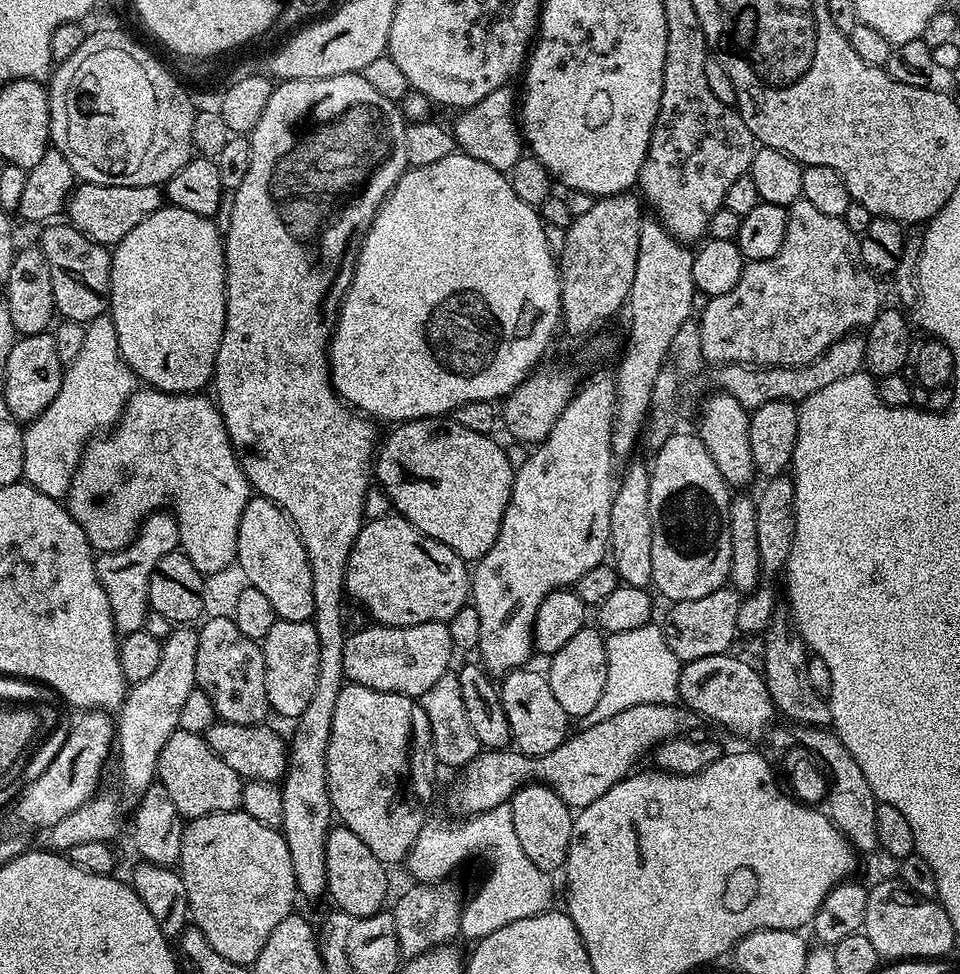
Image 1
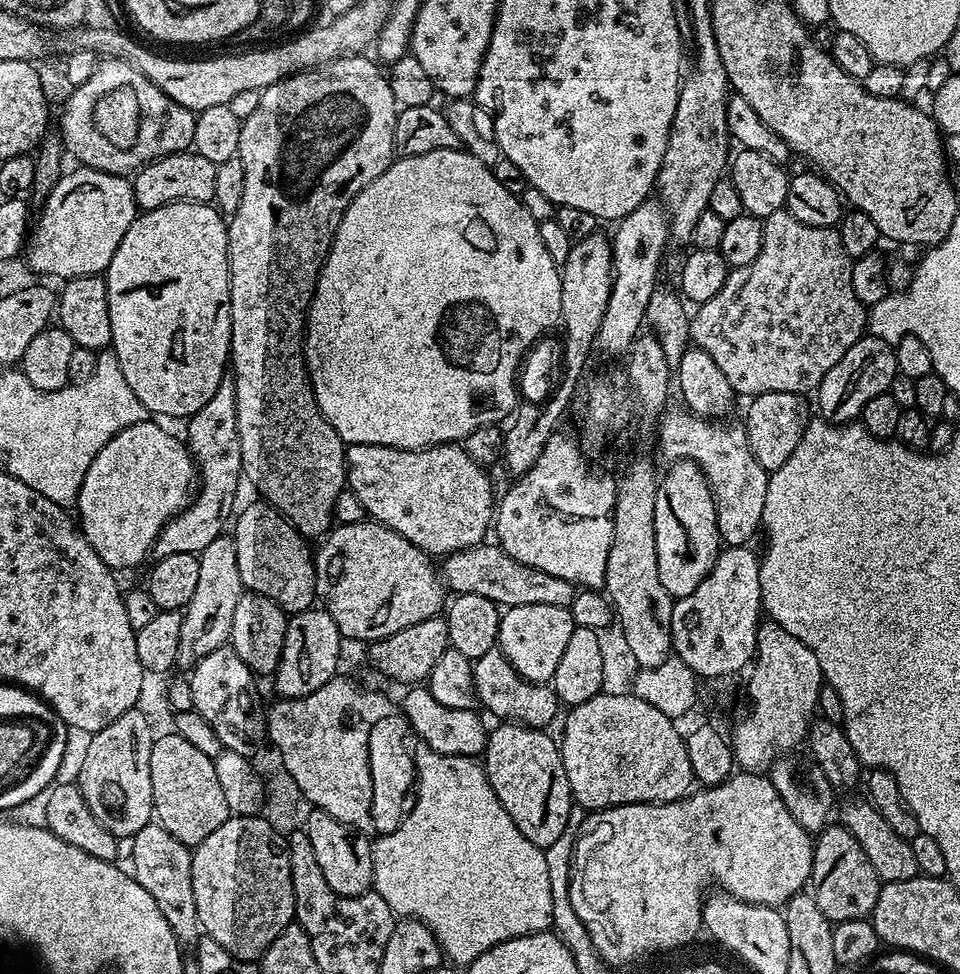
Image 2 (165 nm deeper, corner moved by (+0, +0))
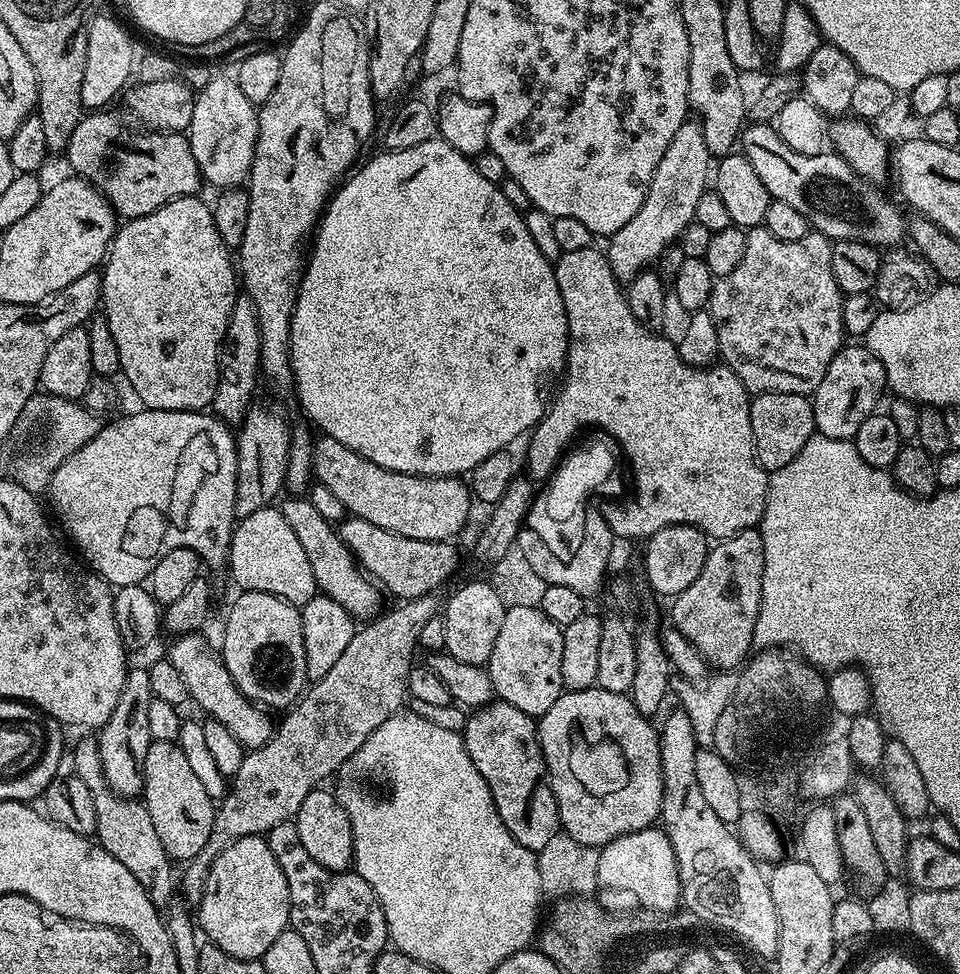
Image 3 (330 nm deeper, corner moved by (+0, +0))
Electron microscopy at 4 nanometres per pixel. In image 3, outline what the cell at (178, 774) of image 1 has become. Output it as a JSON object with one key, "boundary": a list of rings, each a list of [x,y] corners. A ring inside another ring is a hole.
{"boundary":[[[153,740],[150,750],[146,750],[142,802],[171,860],[193,860],[202,850],[202,846],[206,846],[216,821],[217,805],[210,798],[210,794],[206,794],[201,780],[194,775],[194,769],[186,759],[186,754],[182,754],[179,743]]]}

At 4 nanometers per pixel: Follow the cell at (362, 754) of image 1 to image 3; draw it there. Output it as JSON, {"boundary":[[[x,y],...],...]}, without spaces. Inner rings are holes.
{"boundary":[[[180,634],[169,646],[166,659],[170,661],[174,669],[181,674],[186,684],[191,703],[196,703],[205,713],[205,717],[217,720],[245,750],[261,748],[272,736],[274,731],[274,720],[261,705],[252,703],[250,698],[243,696],[236,689],[234,678],[230,678],[230,670],[226,670],[224,657],[219,651],[216,652],[203,640],[200,634]]]}

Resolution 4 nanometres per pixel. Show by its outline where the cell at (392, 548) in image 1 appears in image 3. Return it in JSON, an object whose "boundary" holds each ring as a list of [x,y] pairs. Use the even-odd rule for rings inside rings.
{"boundary":[[[292,498],[296,500],[279,501],[280,513],[290,522],[290,530],[294,530],[294,535],[302,545],[302,550],[306,550],[306,558],[310,561],[310,570],[314,570],[314,582],[317,589],[323,595],[334,598],[342,610],[346,610],[353,618],[372,618],[381,611],[380,596],[382,592],[379,587],[370,579],[367,572],[357,564],[354,554],[342,542],[339,531],[326,522],[326,518],[318,515],[318,510],[307,498]]]}

